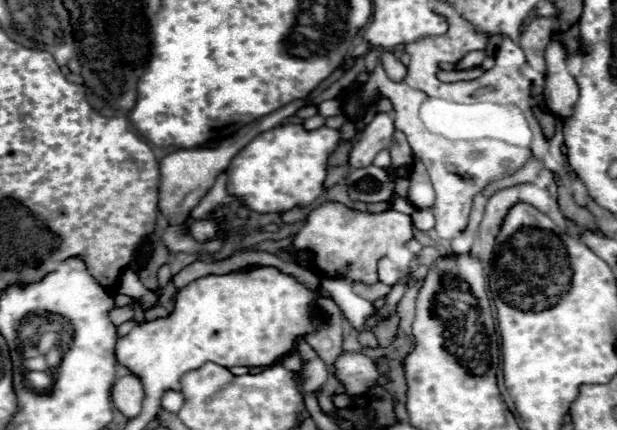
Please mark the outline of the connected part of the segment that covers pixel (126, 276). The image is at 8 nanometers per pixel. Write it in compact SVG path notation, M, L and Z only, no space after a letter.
M128 267L128 269L122 273L122 277L120 277L118 293L128 295L128 297L134 297L134 299L144 299L144 309L148 309L150 305L154 305L154 303L158 301L158 297L152 295L152 293L144 287L144 283L142 283L140 277L138 277L138 273L132 271L130 267Z

